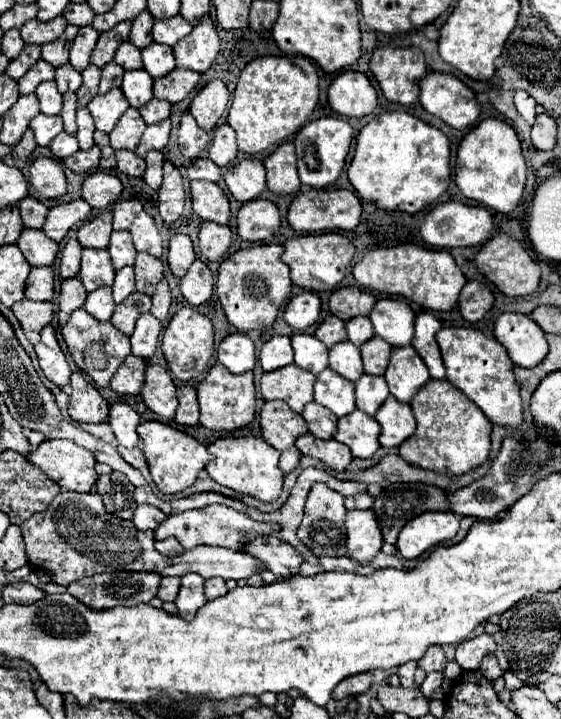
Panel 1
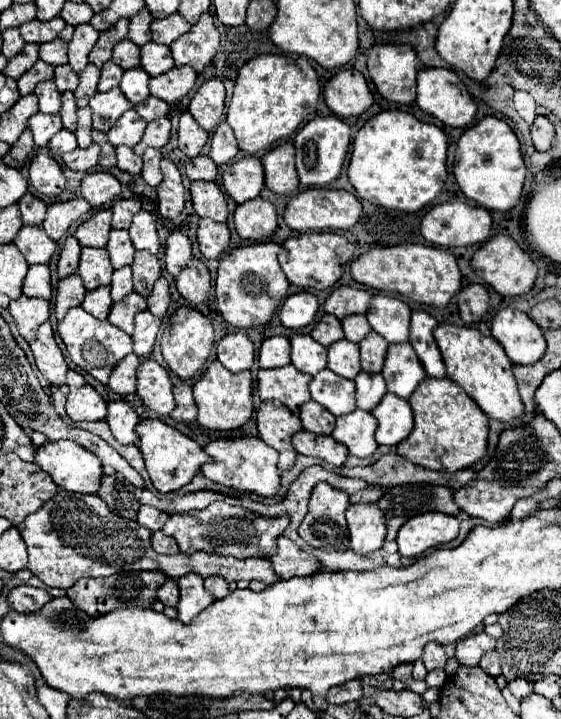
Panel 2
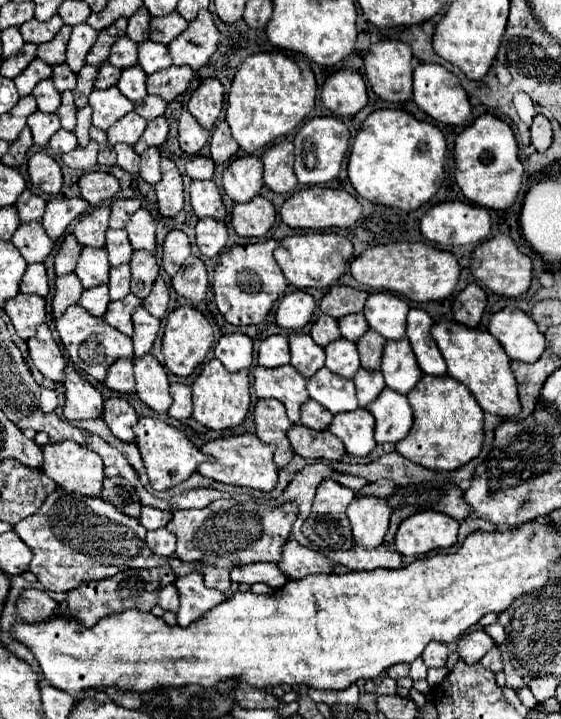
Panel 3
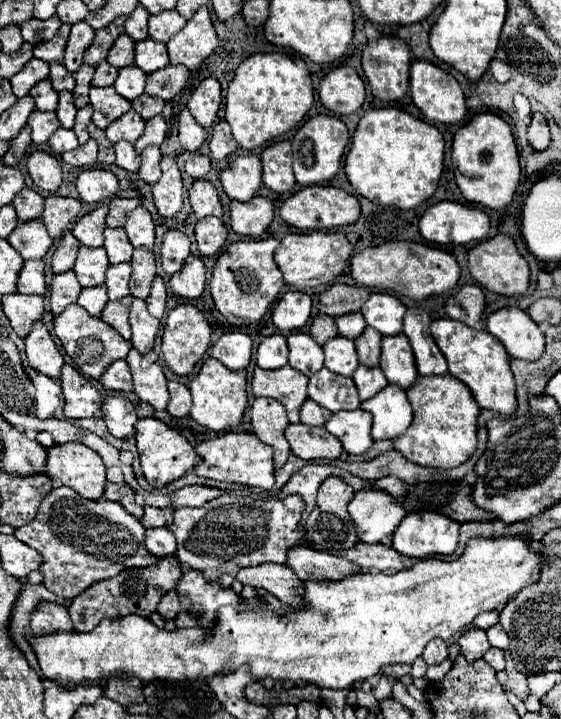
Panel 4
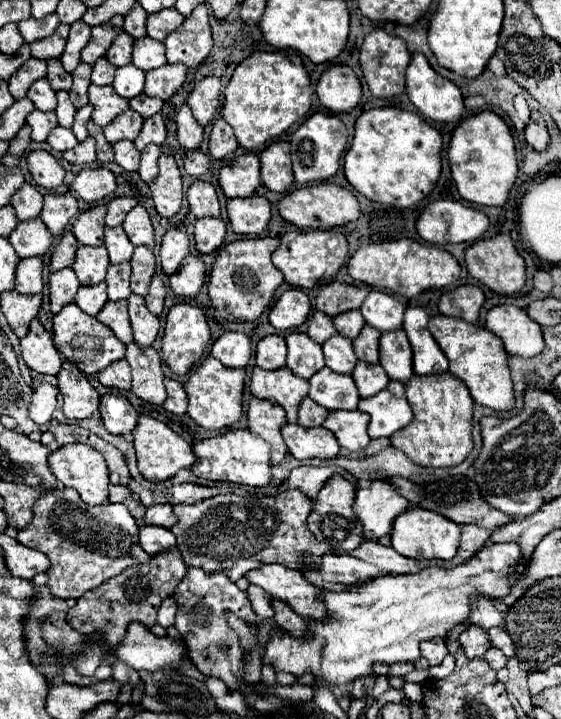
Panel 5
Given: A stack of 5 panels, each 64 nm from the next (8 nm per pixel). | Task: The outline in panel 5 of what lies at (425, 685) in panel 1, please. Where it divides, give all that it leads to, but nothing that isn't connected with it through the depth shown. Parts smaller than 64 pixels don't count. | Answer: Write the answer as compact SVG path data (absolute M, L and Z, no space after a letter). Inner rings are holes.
M446 654L446 658L442 660L442 664L428 668L428 672L430 672L432 678L444 678L444 676L448 676L452 670L454 670L454 656L452 656L452 654Z

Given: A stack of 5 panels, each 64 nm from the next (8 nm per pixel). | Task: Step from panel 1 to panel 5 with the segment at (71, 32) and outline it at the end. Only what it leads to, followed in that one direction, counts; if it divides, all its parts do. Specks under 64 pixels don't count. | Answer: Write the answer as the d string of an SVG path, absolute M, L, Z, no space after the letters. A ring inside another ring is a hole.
M60 24L52 36L48 36L48 38L44 38L44 40L32 42L32 44L30 44L32 56L34 56L34 58L42 58L42 60L60 58L62 52L64 52L64 44L66 44L68 30L70 30L68 24Z

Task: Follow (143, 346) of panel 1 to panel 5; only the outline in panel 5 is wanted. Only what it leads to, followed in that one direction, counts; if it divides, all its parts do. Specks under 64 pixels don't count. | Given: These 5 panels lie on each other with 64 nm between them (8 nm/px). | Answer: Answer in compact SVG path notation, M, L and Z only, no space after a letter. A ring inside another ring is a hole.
M138 294L128 296L128 312L130 312L130 322L134 330L134 342L140 346L150 346L156 340L160 320L146 308L144 298Z

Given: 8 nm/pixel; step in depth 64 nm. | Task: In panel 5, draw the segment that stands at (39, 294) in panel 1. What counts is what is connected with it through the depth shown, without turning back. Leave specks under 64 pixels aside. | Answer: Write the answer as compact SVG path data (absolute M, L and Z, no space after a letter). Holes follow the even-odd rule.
M22 258L16 268L16 290L20 294L40 294L42 286L42 260Z

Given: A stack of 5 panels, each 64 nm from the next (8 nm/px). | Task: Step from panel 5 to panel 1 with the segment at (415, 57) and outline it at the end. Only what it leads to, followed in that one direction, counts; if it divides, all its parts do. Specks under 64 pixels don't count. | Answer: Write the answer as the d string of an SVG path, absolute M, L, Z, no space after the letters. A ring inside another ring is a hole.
M430 70L420 80L420 104L452 128L470 128L480 116L474 92L454 74L446 72Z

